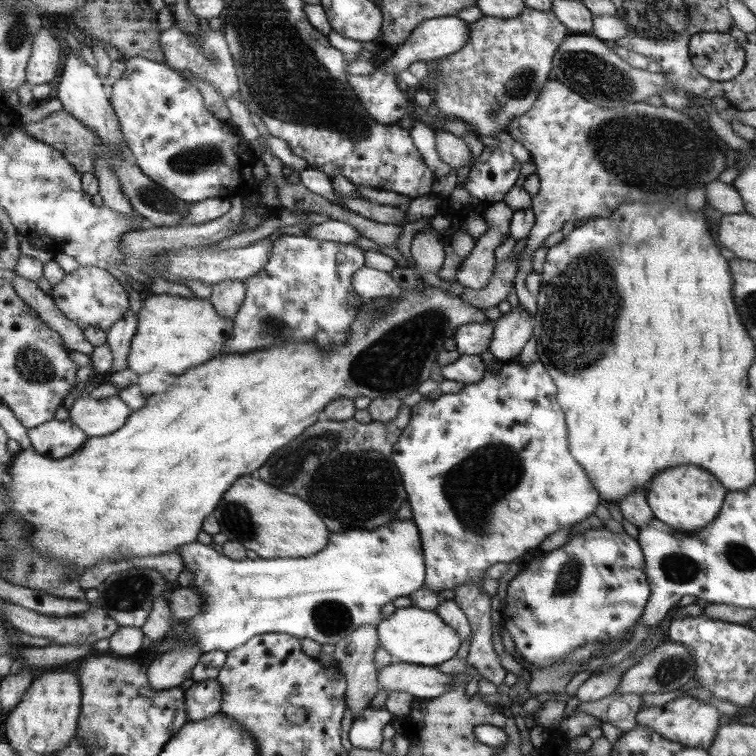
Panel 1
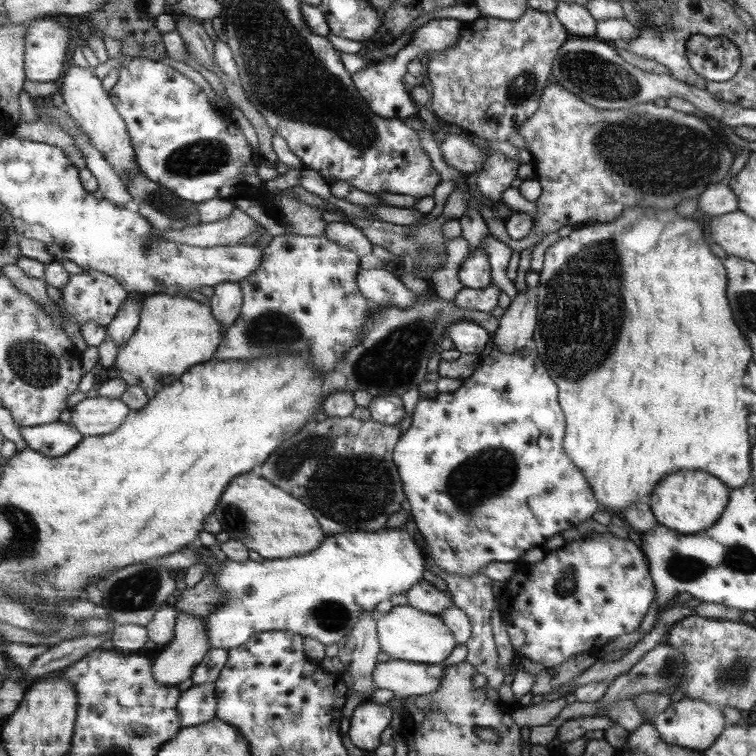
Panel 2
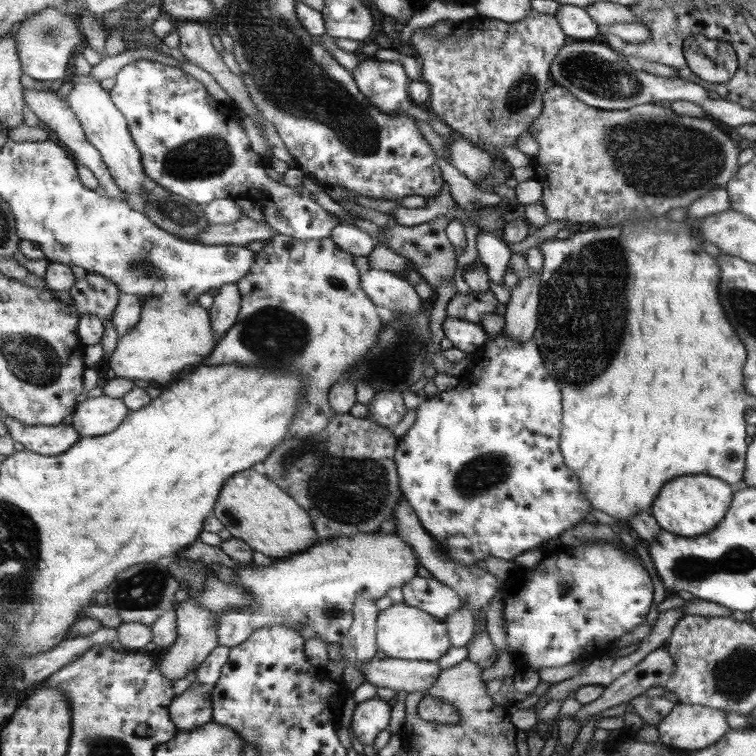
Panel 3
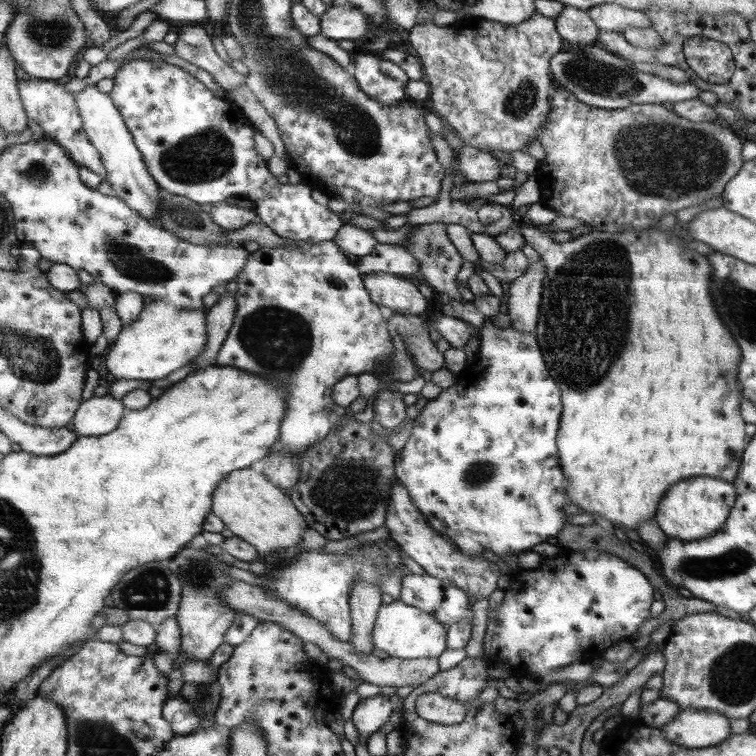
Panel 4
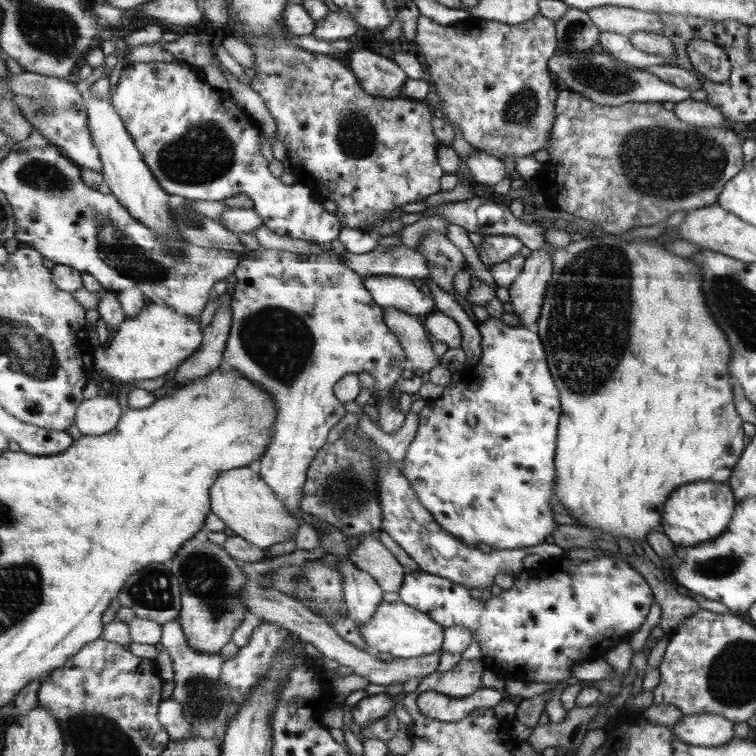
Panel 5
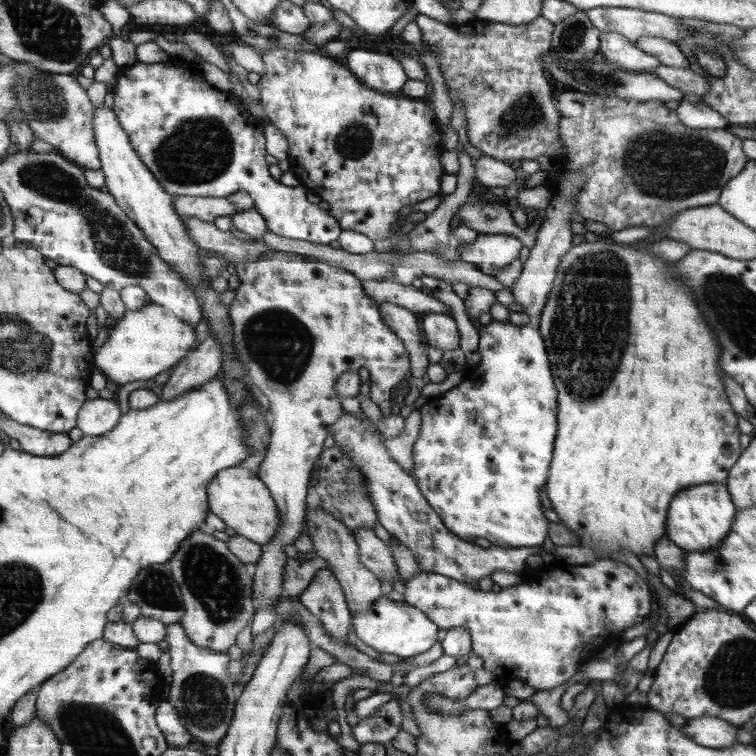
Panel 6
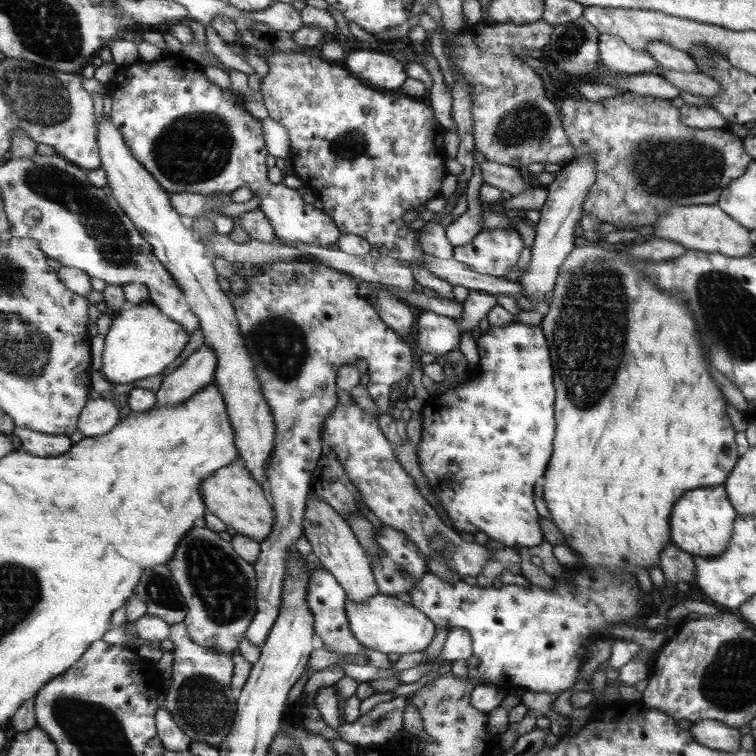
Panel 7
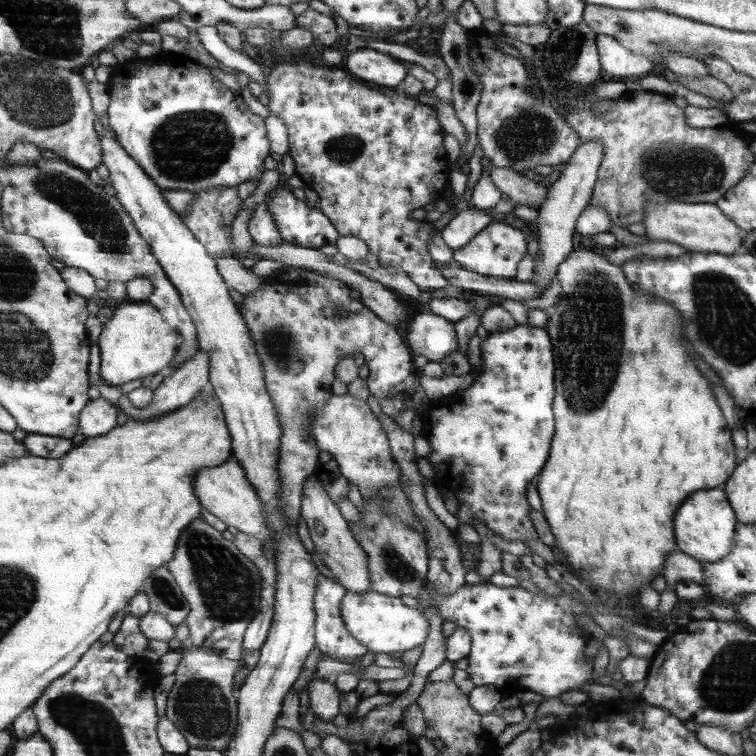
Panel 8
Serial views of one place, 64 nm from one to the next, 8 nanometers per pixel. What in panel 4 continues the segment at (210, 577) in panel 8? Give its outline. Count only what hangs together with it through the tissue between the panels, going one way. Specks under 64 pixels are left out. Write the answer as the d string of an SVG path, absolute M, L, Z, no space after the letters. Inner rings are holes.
M195 534L193 538L187 544L183 545L183 548L175 554L175 556L169 560L169 571L177 576L180 583L180 602L178 610L174 618L176 619L177 626L179 626L180 646L178 654L187 658L187 660L207 660L213 655L221 644L224 644L224 632L227 631L227 627L231 625L234 618L234 611L228 610L223 607L217 600L216 594L231 583L228 581L227 574L224 571L229 569L227 564L223 564L221 560L217 560L215 556L207 554L205 552L206 541L202 535Z

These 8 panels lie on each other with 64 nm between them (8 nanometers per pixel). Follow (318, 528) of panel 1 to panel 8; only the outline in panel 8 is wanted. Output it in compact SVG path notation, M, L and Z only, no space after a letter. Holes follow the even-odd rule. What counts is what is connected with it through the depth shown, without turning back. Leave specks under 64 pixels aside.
M233 457L219 466L199 468L193 476L192 484L200 506L216 516L223 524L233 526L239 532L254 537L265 535L265 517L261 500L257 497L253 484L249 483L248 477L245 476L244 468L233 462Z

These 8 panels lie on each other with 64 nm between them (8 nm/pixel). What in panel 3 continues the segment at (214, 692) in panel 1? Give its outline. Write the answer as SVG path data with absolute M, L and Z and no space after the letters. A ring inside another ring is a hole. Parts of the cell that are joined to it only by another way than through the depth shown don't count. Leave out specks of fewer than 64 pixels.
M211 686L197 687L197 689L186 689L175 696L172 704L169 704L170 720L176 725L176 730L189 731L212 721L212 707L209 694Z

